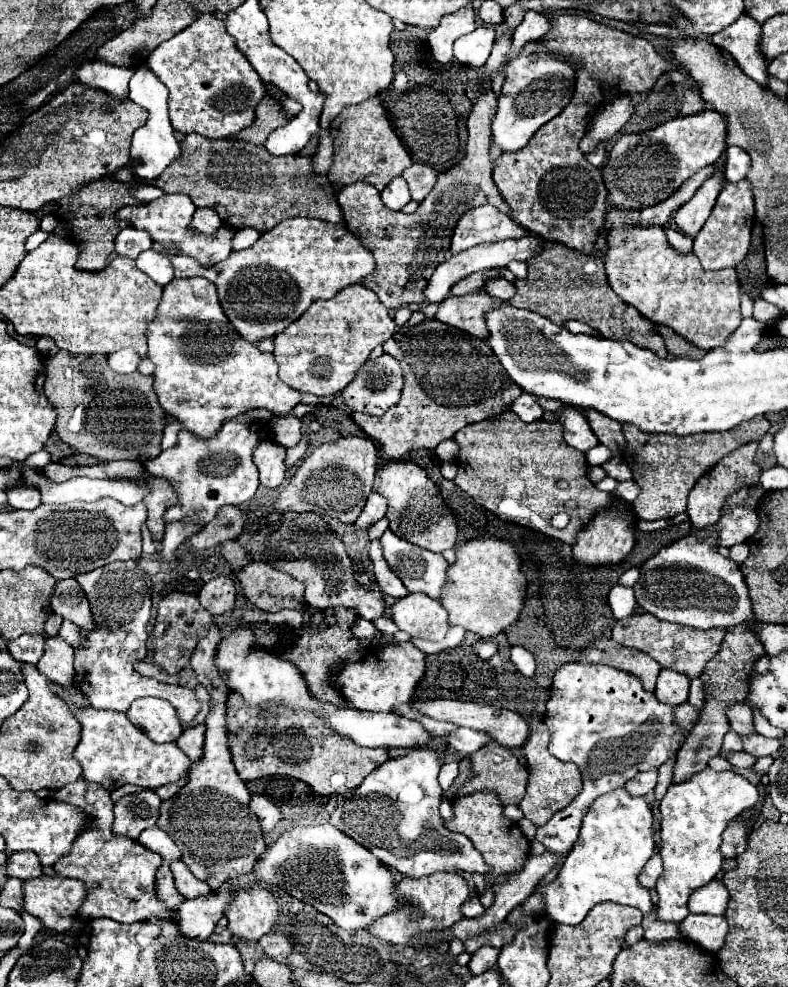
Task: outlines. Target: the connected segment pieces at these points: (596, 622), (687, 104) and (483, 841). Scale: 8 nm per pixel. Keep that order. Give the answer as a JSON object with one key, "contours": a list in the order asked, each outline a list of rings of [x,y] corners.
{"contours":[[[[426,448],[412,450],[406,456],[402,456],[400,460],[416,462],[434,480],[444,502],[456,516],[458,532],[460,532],[458,544],[464,544],[466,540],[472,540],[476,536],[484,536],[484,538],[508,540],[516,546],[528,584],[526,584],[522,614],[518,616],[518,620],[514,624],[510,624],[506,628],[506,634],[512,638],[512,644],[524,646],[526,650],[530,650],[534,654],[536,664],[538,664],[534,682],[542,688],[552,686],[552,676],[562,664],[574,662],[580,656],[580,652],[586,650],[588,646],[592,646],[596,640],[612,636],[614,616],[612,616],[612,610],[608,604],[608,592],[612,590],[612,586],[618,584],[618,576],[632,566],[642,566],[662,546],[672,544],[674,540],[686,536],[692,530],[692,524],[688,520],[680,522],[680,524],[672,524],[664,530],[654,530],[654,532],[644,532],[644,530],[636,528],[636,544],[624,562],[604,564],[604,566],[586,566],[586,564],[574,560],[572,546],[552,540],[540,532],[504,522],[504,520],[496,518],[492,512],[478,506],[452,480],[442,478],[442,474],[440,474],[442,460],[436,456],[434,450],[426,450]]],[[[692,88],[692,90],[684,92],[682,110],[680,110],[680,114],[682,114],[682,116],[688,116],[688,114],[698,114],[698,112],[702,112],[702,108],[704,108],[704,100],[700,98],[698,88]]],[[[480,790],[474,794],[458,796],[452,802],[452,810],[454,810],[454,816],[446,822],[446,828],[452,832],[460,832],[460,834],[468,836],[472,840],[474,848],[484,856],[486,864],[492,866],[492,874],[488,875],[486,879],[485,892],[480,896],[481,904],[488,909],[495,899],[489,878],[498,874],[510,874],[510,872],[522,870],[522,864],[528,856],[530,842],[526,840],[522,830],[518,830],[518,824],[504,816],[504,806],[502,806],[496,792]]]]}

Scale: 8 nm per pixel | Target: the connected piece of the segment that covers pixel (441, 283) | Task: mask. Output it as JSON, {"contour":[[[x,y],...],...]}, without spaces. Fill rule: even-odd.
{"contour":[[[528,234],[526,238],[520,238],[520,240],[506,240],[506,242],[496,242],[496,244],[482,244],[482,246],[474,246],[470,250],[464,250],[464,252],[460,252],[456,256],[450,256],[446,262],[442,262],[434,270],[432,278],[428,280],[428,286],[424,288],[424,296],[426,296],[424,302],[428,302],[428,304],[432,304],[432,302],[434,304],[440,304],[444,298],[448,298],[450,288],[456,282],[460,282],[462,278],[466,278],[466,276],[470,276],[474,272],[480,272],[480,270],[506,266],[510,260],[528,260],[534,254],[538,254],[538,250],[540,250],[540,238]]]}

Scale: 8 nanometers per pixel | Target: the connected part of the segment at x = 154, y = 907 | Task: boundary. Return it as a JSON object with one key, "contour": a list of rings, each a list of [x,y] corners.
{"contour":[[[76,780],[70,786],[50,792],[50,798],[78,806],[84,814],[90,816],[90,822],[76,836],[70,852],[56,862],[56,872],[62,876],[78,878],[86,882],[86,902],[82,904],[80,916],[86,920],[94,918],[110,918],[122,924],[146,922],[146,920],[172,920],[174,912],[158,898],[154,888],[154,874],[162,864],[162,856],[142,846],[138,840],[118,836],[112,832],[114,812],[110,792],[100,786],[92,786],[90,782]]]}

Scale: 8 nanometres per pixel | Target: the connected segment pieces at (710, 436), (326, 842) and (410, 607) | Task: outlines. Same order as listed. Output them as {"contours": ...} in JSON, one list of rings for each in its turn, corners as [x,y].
{"contours":[[[[766,416],[752,418],[750,422],[742,422],[742,426],[734,426],[726,432],[702,432],[694,436],[672,436],[672,434],[646,434],[638,430],[634,424],[622,424],[626,450],[622,452],[624,462],[632,468],[634,482],[640,486],[638,498],[632,502],[634,514],[640,520],[660,520],[674,518],[676,514],[686,510],[688,492],[694,488],[700,476],[704,476],[722,456],[730,454],[742,444],[758,442],[762,434],[766,434],[770,422]]],[[[330,824],[296,826],[284,832],[266,848],[264,856],[256,862],[254,874],[242,878],[242,882],[234,882],[234,886],[246,888],[250,880],[258,880],[264,886],[280,886],[294,898],[330,916],[344,930],[368,928],[374,920],[406,908],[396,892],[392,870],[378,862],[370,850]]],[[[422,592],[400,598],[392,606],[392,620],[412,638],[424,640],[442,640],[450,628],[444,606]]]]}

